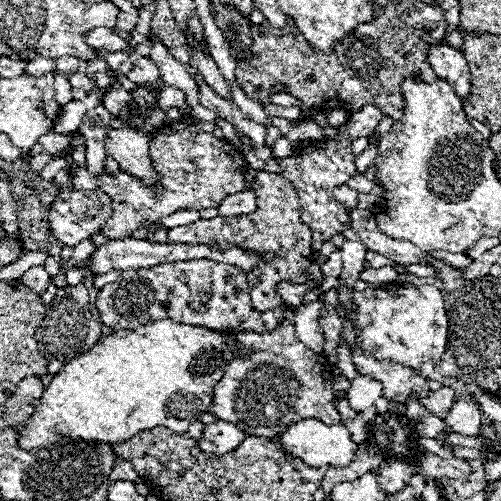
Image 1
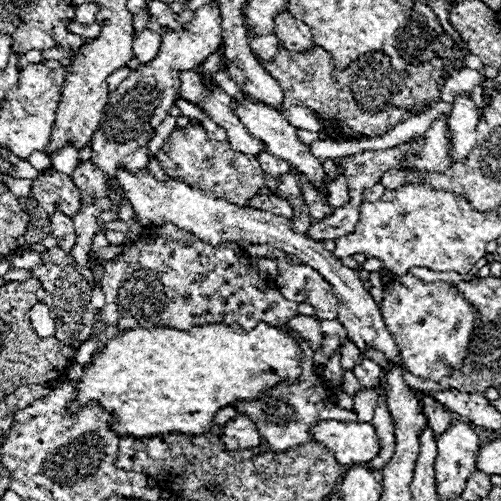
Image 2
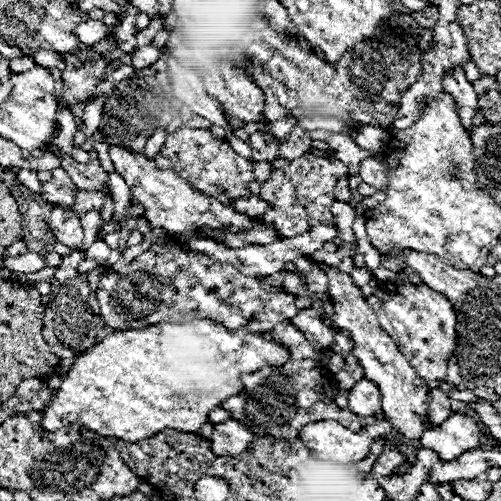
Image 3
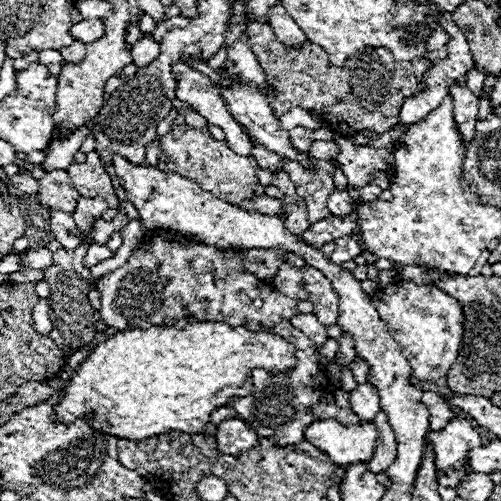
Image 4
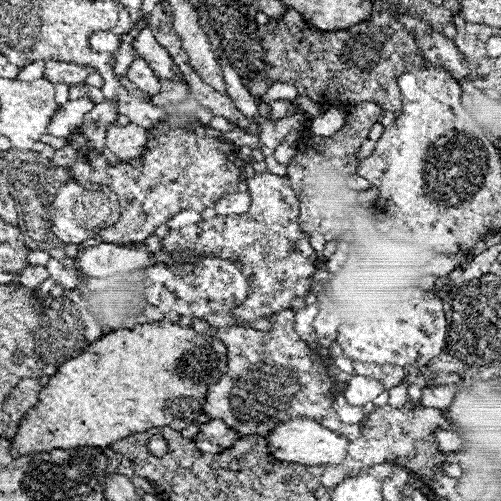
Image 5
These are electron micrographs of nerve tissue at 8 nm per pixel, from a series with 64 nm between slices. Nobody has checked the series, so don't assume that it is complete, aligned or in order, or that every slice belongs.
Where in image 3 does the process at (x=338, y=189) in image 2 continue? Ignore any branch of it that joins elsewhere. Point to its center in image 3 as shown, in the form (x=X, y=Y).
(x=345, y=215)

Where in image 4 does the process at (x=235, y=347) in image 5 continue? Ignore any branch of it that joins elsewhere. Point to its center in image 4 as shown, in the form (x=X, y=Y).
(x=282, y=405)

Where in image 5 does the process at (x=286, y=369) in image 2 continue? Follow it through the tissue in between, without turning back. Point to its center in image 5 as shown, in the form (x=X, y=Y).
(x=157, y=376)

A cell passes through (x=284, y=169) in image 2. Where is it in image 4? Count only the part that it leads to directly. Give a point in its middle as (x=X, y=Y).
(x=267, y=160)

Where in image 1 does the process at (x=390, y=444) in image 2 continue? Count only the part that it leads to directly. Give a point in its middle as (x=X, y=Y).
(x=397, y=473)

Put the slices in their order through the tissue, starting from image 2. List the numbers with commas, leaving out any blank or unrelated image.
2, 4, 3, 1, 5

